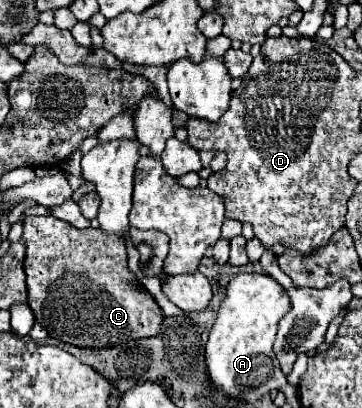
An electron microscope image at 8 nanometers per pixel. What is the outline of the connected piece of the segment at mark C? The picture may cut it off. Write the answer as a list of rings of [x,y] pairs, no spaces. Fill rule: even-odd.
[[[26,215],[22,239],[26,245],[24,271],[28,285],[28,305],[34,311],[36,321],[48,331],[50,337],[78,347],[110,347],[124,345],[126,341],[134,341],[140,337],[152,337],[160,331],[160,321],[164,315],[154,297],[148,291],[142,293],[142,289],[126,285],[126,277],[130,277],[130,271],[126,265],[126,247],[122,245],[122,241],[106,237],[102,229],[76,229],[52,215]]]

